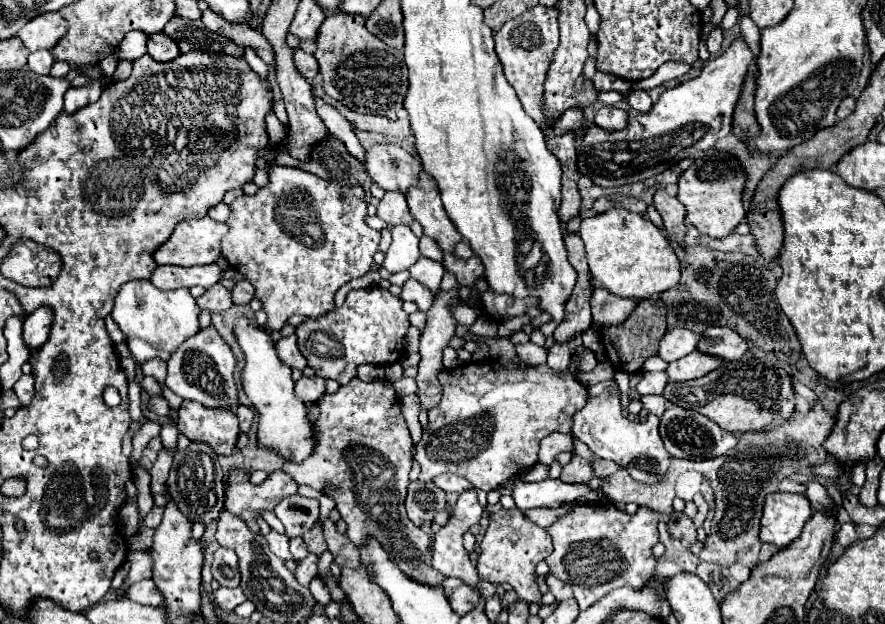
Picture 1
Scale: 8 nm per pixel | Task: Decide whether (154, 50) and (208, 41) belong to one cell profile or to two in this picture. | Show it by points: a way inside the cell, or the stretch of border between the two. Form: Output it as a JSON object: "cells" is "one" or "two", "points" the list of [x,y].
{"cells":"two","points":[[162,32],[166,34],[166,36],[169,36],[170,38],[172,38],[172,40],[175,40],[178,43],[181,53]]}

